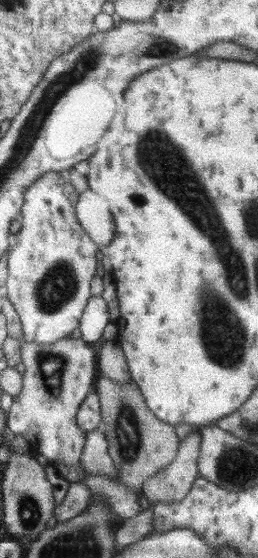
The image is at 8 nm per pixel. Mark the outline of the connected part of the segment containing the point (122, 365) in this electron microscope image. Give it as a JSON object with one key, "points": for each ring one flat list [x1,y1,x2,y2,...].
{"points":[[117,338,104,340,99,346,98,367,100,375,111,381,132,381]]}

